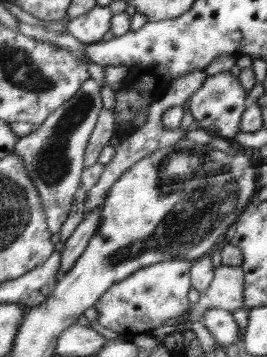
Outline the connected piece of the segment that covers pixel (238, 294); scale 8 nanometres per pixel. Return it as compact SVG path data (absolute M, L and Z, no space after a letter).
M222 264L215 268L213 281L200 293L199 302L183 318L190 324L199 320L207 309L223 309L230 313L239 310L244 306L244 290L243 268Z

